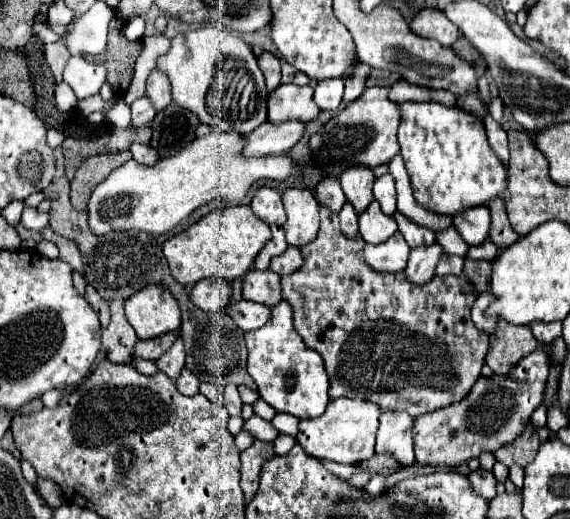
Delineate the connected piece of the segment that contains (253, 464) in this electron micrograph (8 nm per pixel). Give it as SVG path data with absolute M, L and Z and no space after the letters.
M254 441L250 445L250 449L240 453L240 461L242 461L242 491L246 495L246 503L258 491L262 465L268 459L272 459L272 457L276 457L274 445L272 443L264 443L264 441Z

